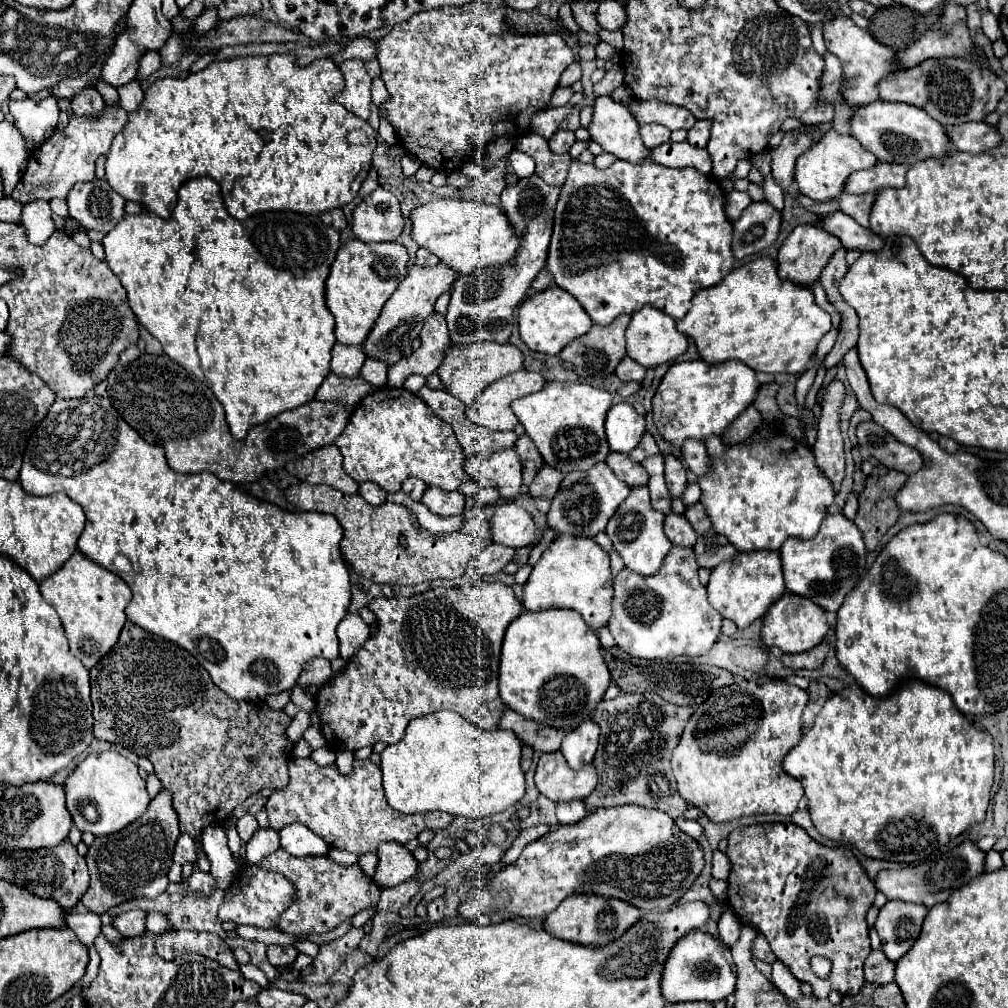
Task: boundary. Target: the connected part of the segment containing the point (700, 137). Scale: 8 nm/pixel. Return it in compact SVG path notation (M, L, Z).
M697 120L695 126L691 130L687 130L687 142L699 148L707 146L707 138L709 138L709 130L711 130L711 122L705 120Z

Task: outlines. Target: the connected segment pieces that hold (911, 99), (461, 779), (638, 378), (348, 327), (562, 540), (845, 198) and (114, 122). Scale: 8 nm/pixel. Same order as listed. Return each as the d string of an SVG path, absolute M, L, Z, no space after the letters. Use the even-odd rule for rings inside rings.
M939 58L925 60L915 68L903 70L899 74L889 74L881 84L881 100L885 102L905 102L923 108L931 118L947 126L957 126L965 122L981 122L987 114L997 108L997 102L1005 96L1005 82L997 78L985 64L981 70L959 58Z
M451 710L415 718L403 740L381 752L381 772L387 802L405 814L441 810L479 820L517 804L525 794L519 738L511 730L481 730Z
M625 356L625 358L621 360L621 364L617 366L617 370L615 370L617 378L623 380L623 382L629 382L629 380L633 380L633 382L643 382L645 372L647 372L647 368L643 368L643 366L637 364L635 360L631 360L629 356Z
M347 240L339 250L327 278L327 306L335 314L335 336L341 344L361 346L369 336L383 304L407 276L407 250L397 242L365 244Z
M561 534L549 544L541 560L523 586L523 606L529 612L549 608L571 608L579 612L585 622L597 632L607 626L613 602L613 574L609 568L609 554L601 550L593 538Z
M867 192L867 194L843 194L837 198L841 212L849 214L855 222L859 222L861 226L869 226L869 214L871 214L871 206L875 202L875 192Z
M105 106L103 116L99 118L77 118L71 116L69 126L63 132L55 132L51 140L41 144L37 150L31 152L27 170L23 172L19 184L11 192L11 198L19 204L27 204L33 200L53 200L53 198L65 198L73 184L93 180L95 178L95 160L101 154L109 152L109 146L117 132L123 130L123 124L127 122L127 112L117 108Z

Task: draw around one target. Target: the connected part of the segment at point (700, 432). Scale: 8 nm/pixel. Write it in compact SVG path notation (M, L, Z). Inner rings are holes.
M703 360L675 362L653 396L655 426L665 442L679 448L689 438L705 442L711 434L723 436L729 424L755 402L759 386L755 370L739 360L723 364L707 364Z

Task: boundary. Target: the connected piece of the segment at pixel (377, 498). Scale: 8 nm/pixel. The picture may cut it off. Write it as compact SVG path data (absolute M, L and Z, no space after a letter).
M361 482L359 484L359 494L365 502L369 502L371 506L381 506L385 504L385 496L387 492L383 488L379 488L375 482Z

